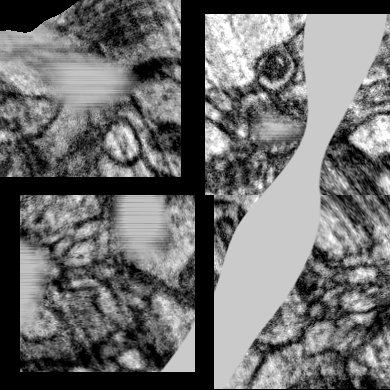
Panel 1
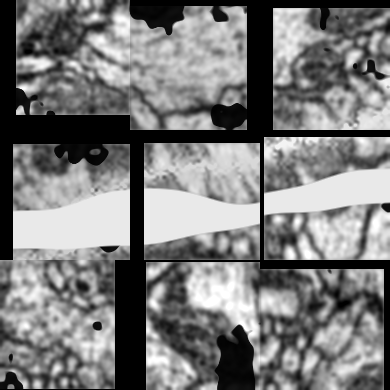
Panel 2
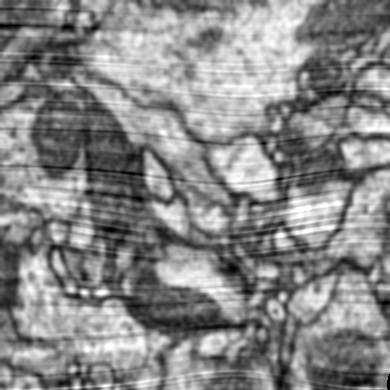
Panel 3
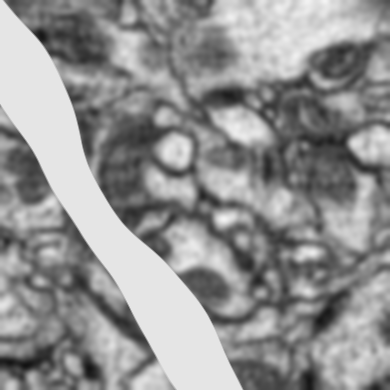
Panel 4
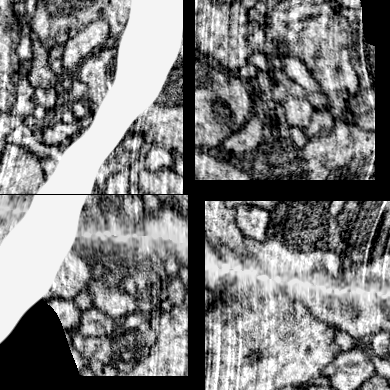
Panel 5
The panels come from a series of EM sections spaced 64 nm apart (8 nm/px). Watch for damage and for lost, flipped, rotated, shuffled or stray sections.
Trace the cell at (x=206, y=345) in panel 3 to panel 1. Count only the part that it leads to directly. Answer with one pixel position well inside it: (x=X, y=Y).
(x=321, y=335)

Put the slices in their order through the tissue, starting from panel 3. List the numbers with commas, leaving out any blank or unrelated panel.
3, 2, 5, 4, 1

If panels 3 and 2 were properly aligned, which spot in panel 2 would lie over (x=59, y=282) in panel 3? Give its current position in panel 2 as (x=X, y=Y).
(x=53, y=288)

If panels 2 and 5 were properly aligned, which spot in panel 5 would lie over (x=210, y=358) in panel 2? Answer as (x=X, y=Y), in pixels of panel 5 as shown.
(x=176, y=73)

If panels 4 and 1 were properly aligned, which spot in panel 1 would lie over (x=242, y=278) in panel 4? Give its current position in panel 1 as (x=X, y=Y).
(x=303, y=301)

